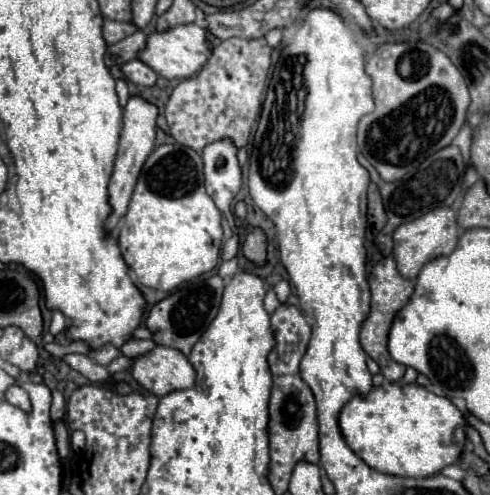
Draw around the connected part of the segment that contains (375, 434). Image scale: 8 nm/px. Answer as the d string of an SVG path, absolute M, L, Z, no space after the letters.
M383 383L383 387L371 389L365 395L353 397L339 417L341 433L347 445L373 469L399 477L431 477L455 463L465 445L467 421L463 413L447 399L439 397L417 383Z

